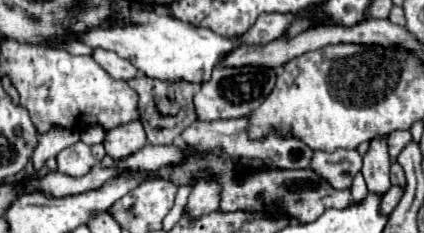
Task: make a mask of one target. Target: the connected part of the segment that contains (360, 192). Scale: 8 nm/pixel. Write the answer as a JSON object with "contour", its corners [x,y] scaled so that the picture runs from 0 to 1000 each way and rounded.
{"contour":[[[849,738],[835,755],[835,781],[830,781],[825,815],[830,815],[830,858],[835,867],[854,867],[854,850],[863,850],[868,815],[863,815],[863,781],[858,781],[858,764],[854,764]]]}

